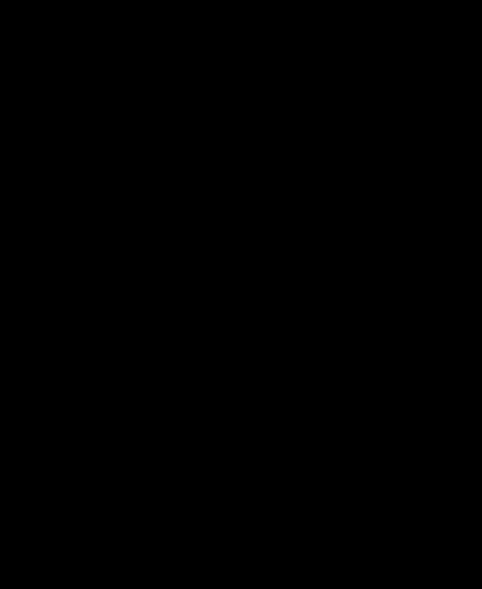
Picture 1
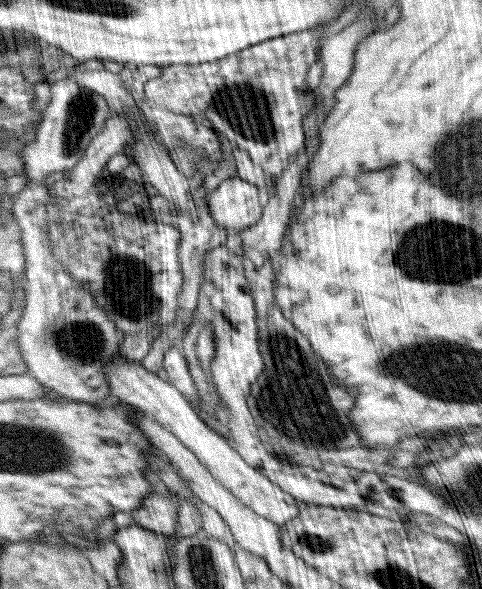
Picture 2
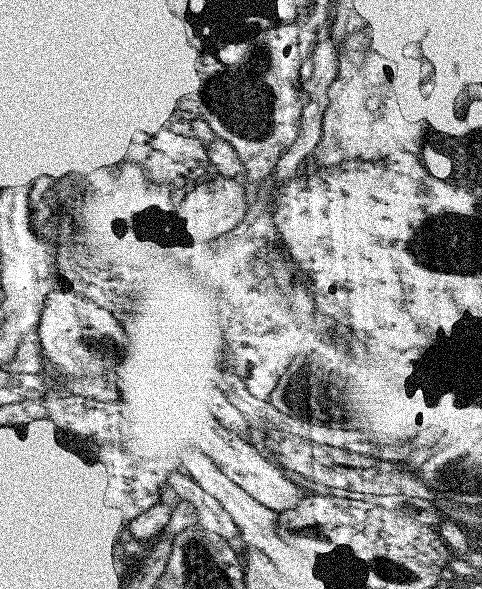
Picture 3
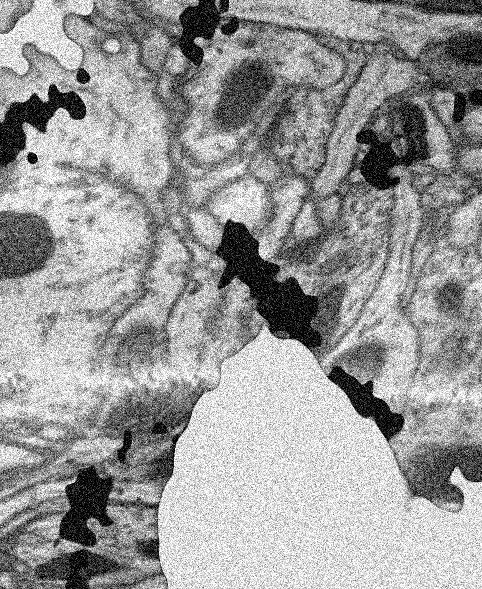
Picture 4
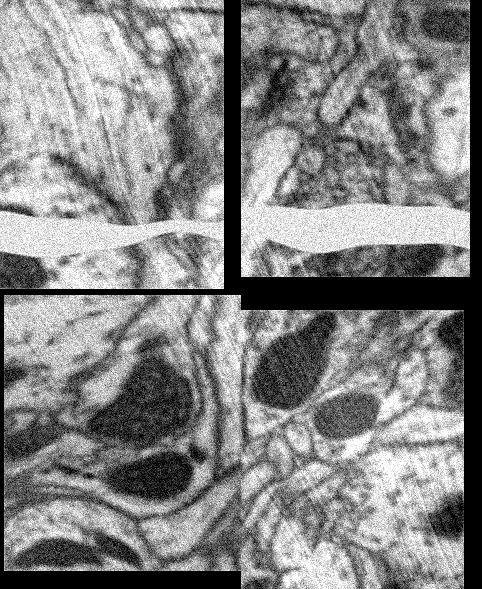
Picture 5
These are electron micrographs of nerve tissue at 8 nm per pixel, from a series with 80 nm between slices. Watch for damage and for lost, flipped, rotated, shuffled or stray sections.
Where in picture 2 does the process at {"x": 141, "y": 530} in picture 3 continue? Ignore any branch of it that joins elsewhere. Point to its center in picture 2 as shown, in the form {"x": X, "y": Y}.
{"x": 157, "y": 516}

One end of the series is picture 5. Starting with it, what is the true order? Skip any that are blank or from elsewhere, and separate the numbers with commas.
5, 4, 2, 3

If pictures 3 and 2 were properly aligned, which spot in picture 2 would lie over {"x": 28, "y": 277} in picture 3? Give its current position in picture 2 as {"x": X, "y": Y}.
{"x": 8, "y": 251}

